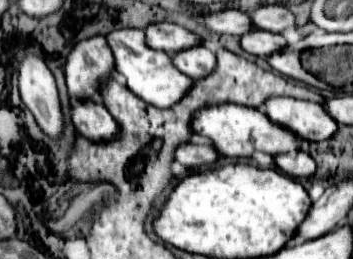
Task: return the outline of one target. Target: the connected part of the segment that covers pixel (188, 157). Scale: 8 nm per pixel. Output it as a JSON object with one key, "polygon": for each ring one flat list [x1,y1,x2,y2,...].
{"polygon":[[193,134,189,142,177,146,177,150,175,150,173,156,183,166,197,168,201,164,213,162,217,158,217,152,213,150,213,145,208,138]]}

